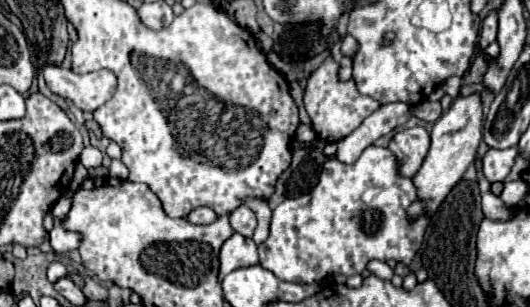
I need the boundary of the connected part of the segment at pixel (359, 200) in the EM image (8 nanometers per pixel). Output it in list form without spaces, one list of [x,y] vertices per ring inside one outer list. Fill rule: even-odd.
[[[370,146],[354,164],[342,164],[336,158],[328,158],[324,162],[320,182],[314,186],[310,194],[286,198],[282,204],[274,208],[270,220],[270,234],[258,246],[260,266],[270,270],[284,282],[296,284],[312,284],[330,274],[362,274],[370,260],[396,260],[408,266],[420,250],[424,230],[428,226],[426,218],[418,218],[412,224],[406,220],[406,208],[414,200],[414,184],[410,178],[398,176],[398,170],[394,168],[394,154],[388,148]]]

